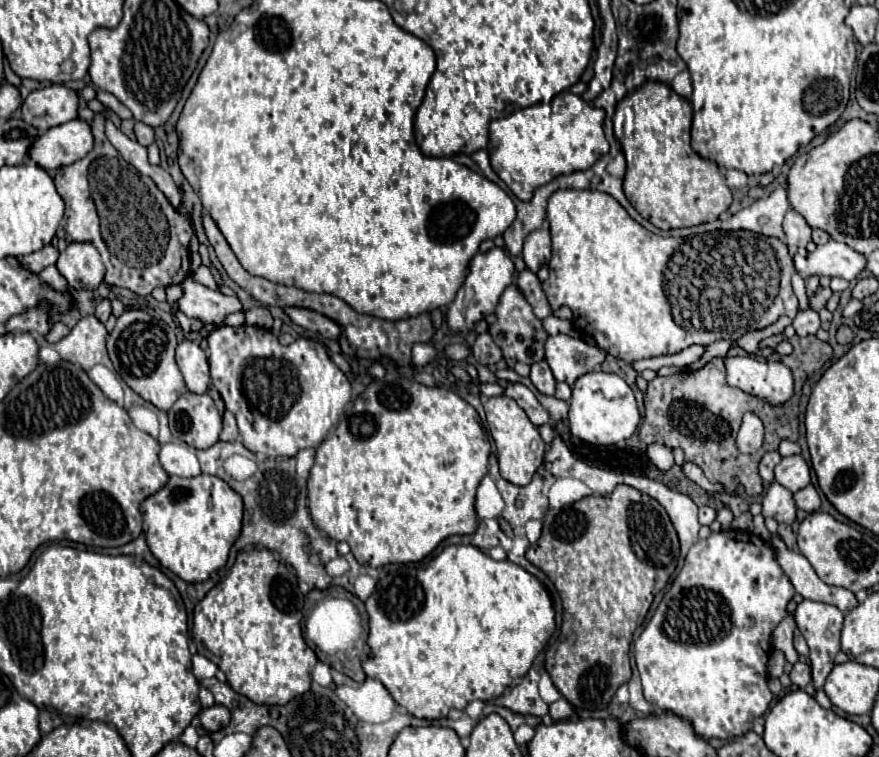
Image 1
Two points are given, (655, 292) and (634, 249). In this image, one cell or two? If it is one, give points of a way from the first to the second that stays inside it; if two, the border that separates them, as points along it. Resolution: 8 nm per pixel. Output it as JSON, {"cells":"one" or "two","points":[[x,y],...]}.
{"cells":"one","points":[[638,271]]}

